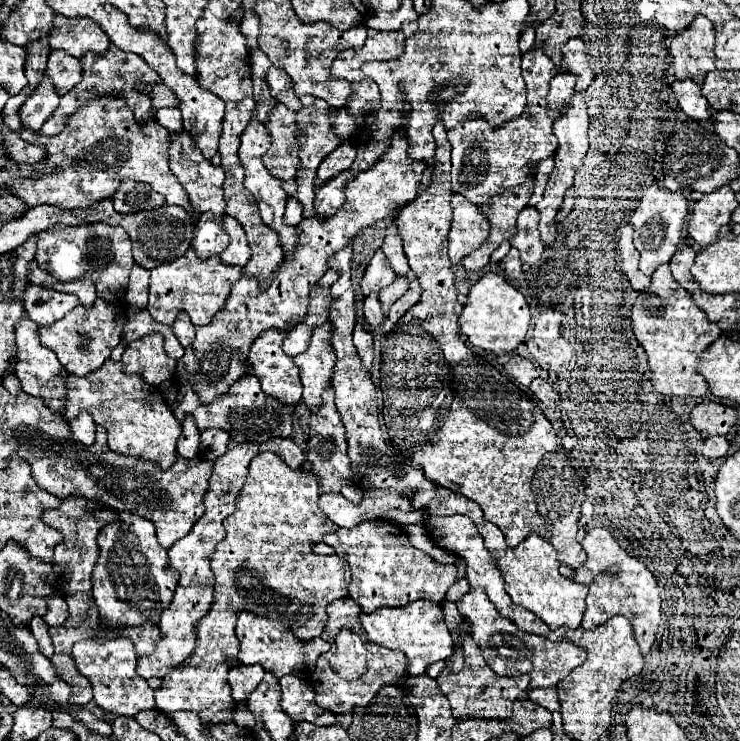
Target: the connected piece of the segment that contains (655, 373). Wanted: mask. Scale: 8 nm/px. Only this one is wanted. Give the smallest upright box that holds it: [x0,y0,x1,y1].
[632,264,722,398]

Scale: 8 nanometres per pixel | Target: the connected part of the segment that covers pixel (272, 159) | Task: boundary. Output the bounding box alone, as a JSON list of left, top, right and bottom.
[264,104,300,180]

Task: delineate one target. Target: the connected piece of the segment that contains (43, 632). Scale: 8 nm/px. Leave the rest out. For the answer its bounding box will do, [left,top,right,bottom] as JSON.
[30,616,54,658]

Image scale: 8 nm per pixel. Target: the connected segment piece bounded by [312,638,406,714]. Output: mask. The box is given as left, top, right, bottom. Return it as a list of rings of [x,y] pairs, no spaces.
[[[366,638],[366,672],[362,674],[362,678],[346,682],[346,680],[338,678],[336,672],[332,672],[330,658],[334,656],[334,652],[336,652],[336,642],[332,643],[326,654],[322,654],[318,658],[316,670],[312,674],[312,686],[316,690],[316,704],[330,710],[330,712],[336,712],[336,714],[350,712],[356,706],[366,706],[384,686],[388,686],[388,684],[398,686],[398,680],[406,674],[406,656],[402,652],[394,652],[394,650],[376,646]]]

